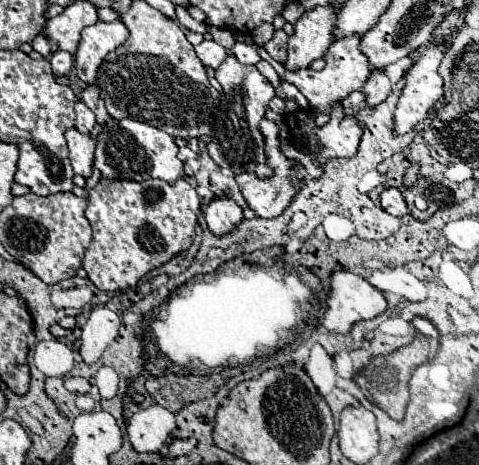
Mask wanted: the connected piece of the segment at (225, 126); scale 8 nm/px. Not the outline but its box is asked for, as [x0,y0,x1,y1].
[208,55,274,179]

